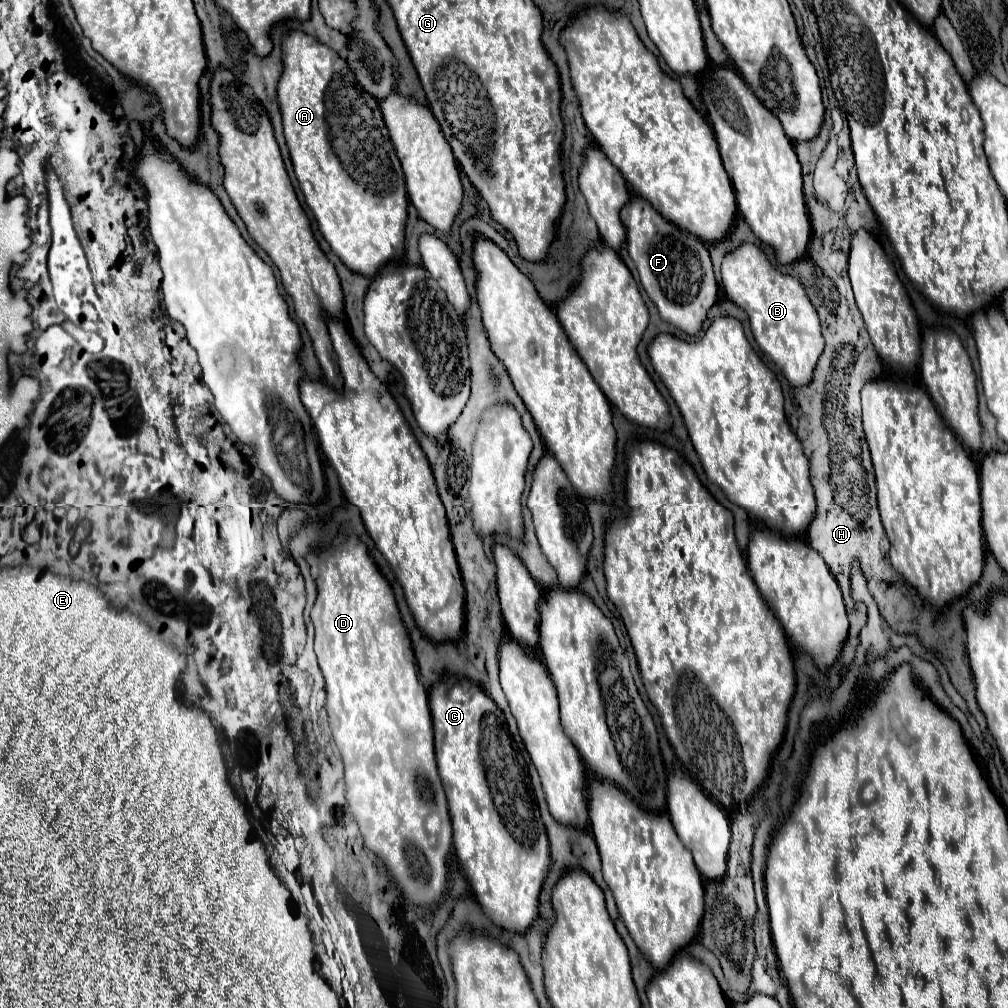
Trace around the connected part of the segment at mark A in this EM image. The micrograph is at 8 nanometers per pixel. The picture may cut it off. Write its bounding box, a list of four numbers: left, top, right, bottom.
[278,30,408,278]

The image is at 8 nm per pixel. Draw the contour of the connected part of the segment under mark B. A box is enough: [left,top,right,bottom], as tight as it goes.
[722,244,824,386]

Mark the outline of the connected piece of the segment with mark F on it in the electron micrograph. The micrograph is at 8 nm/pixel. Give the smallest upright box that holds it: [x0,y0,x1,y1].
[622,196,718,336]

